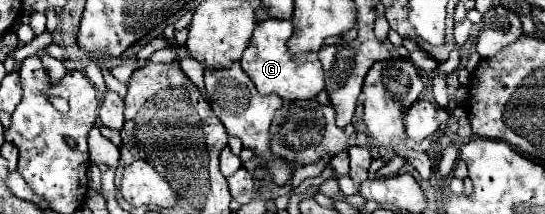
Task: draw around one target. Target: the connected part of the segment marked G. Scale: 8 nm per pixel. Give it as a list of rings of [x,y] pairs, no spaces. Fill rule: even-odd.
[[[281,19],[259,21],[241,57],[241,69],[251,77],[261,95],[275,93],[285,101],[313,99],[317,93],[325,89],[323,67],[317,59],[317,53],[303,53],[303,55],[289,53],[287,37],[291,37],[291,33],[293,33],[291,21],[281,21]]]

